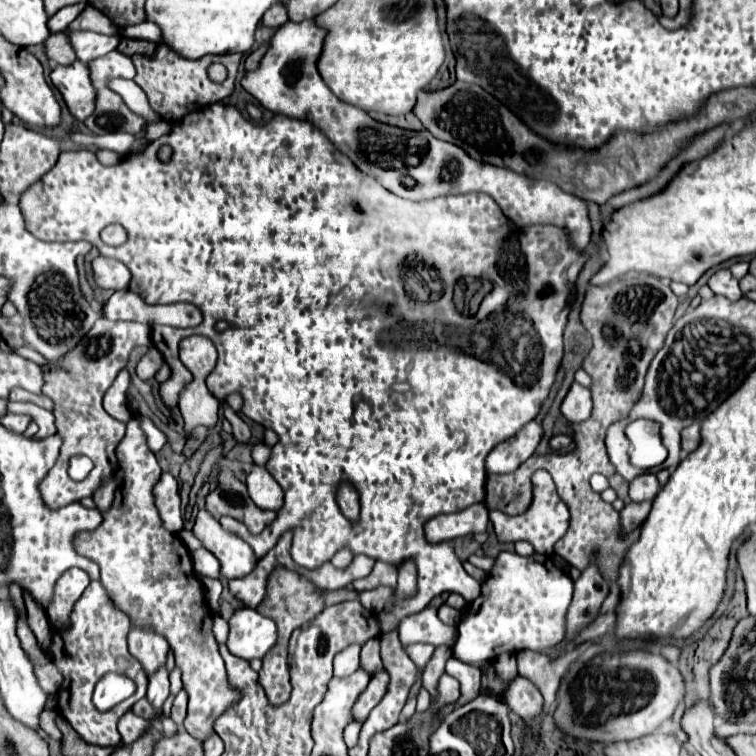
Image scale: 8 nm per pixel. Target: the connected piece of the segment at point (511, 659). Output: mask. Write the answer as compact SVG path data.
M501 655L497 659L497 673L499 673L501 679L513 679L517 675L515 655Z

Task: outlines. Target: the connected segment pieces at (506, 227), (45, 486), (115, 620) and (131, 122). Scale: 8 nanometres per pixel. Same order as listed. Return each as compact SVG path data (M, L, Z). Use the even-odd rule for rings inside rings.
M213 103L205 109L193 111L183 121L173 125L173 131L169 135L163 135L161 139L149 143L147 151L143 155L129 155L121 163L113 167L105 167L99 163L97 155L93 151L81 149L81 151L69 151L61 153L57 165L41 177L31 189L27 189L21 197L21 211L27 221L27 229L35 233L43 241L79 241L85 239L91 245L99 249L103 257L115 257L119 261L125 261L125 265L131 269L131 289L145 293L145 303L157 305L157 303L193 303L201 309L203 321L197 327L191 329L177 329L177 327L153 327L153 345L163 355L163 359L171 365L171 379L161 383L161 397L167 403L167 407L177 405L177 395L193 379L189 369L179 361L177 345L181 339L189 335L205 335L213 341L217 347L219 359L215 369L209 373L209 391L223 401L229 393L241 393L243 395L243 415L253 419L255 423L273 429L279 435L279 441L271 447L271 457L265 465L265 469L271 473L271 477L281 485L285 491L283 507L277 511L277 519L267 525L261 533L253 535L241 521L229 516L223 516L219 521L227 531L237 533L243 541L247 541L255 555L261 559L267 551L271 551L279 539L279 535L287 529L293 529L293 545L291 545L291 557L299 567L305 569L317 569L323 563L331 561L331 557L341 551L349 549L353 555L367 555L375 561L383 561L393 567L401 567L405 561L413 561L417 567L417 593L411 597L401 599L397 591L385 601L383 609L379 611L379 629L381 633L389 633L399 627L399 621L407 615L419 613L425 609L433 597L455 591L463 595L467 601L473 601L479 595L479 583L467 575L463 569L457 553L455 543L439 543L431 545L425 541L423 535L423 523L435 515L441 513L457 513L467 509L475 503L485 503L485 459L489 451L493 451L501 441L507 441L509 437L515 437L529 421L537 417L541 411L541 405L549 397L549 391L555 383L557 371L561 367L563 359L563 331L567 325L567 315L563 315L563 309L567 307L569 289L575 285L581 269L589 261L589 255L585 249L575 249L571 243L569 231L555 225L529 225L525 229L515 229L515 223L503 215L501 209L495 209L495 205L437 205L437 199L433 199L433 209L405 209L405 221L393 221L393 209L381 209L381 185L359 171L353 161L349 161L347 155L339 153L337 147L309 121L291 119L285 115L275 115L269 123L255 125L247 121L235 107ZM163 145L169 145L173 149L173 155L167 163L159 159L159 149ZM109 223L121 223L127 229L127 243L121 247L109 247L101 241L99 233ZM417 259L423 263L435 267L437 271L425 271L425 267L417 269ZM465 275L477 275L491 279L495 287L501 287L501 307L491 307L495 295L489 295L485 305L479 307L476 318L482 321L491 314L501 311L501 315L489 317L489 325L477 325L471 323L473 319L467 319L455 311L453 305L453 287L459 281L459 277ZM553 289L553 295L547 295L547 299L541 299L537 291ZM217 321L227 321L227 329L217 333L213 327ZM393 381L407 381L411 383L411 391L405 395L393 393L389 387ZM347 479L353 483L353 487L359 491L361 497L361 515L357 521L349 521L345 515L341 515L339 505L335 501L335 489L339 481Z
M99 319L89 331L89 335L77 345L77 349L73 349L73 353L67 353L61 361L43 367L45 369L43 393L51 397L55 403L55 419L57 419L55 425L57 425L57 433L63 437L59 461L55 463L55 467L49 471L49 475L39 487L49 507L57 509L73 501L81 501L83 497L93 497L95 491L101 485L105 485L105 481L109 481L119 469L115 447L125 435L125 423L113 419L103 409L101 401L105 391L119 375L119 371L127 367L133 347L149 345L149 341L151 341L151 329L147 325L133 321ZM73 455L87 455L93 461L93 471L81 483L75 483L67 473L69 459Z
M91 581L85 593L75 603L69 619L71 623L67 629L53 629L53 643L49 647L51 661L57 665L57 669L65 677L59 689L59 701L57 701L59 713L71 723L71 727L79 733L79 737L85 743L101 745L101 747L117 745L121 741L121 735L117 731L119 719L133 707L133 703L143 699L147 693L147 673L141 667L141 663L127 651L127 631L131 627L129 615L113 605L101 581ZM111 671L133 679L137 685L137 691L123 703L101 713L95 709L91 695L93 695L95 683L105 673L111 673Z
M99 89L97 91L97 103L93 115L85 121L85 125L95 133L103 135L109 131L125 131L125 133L141 133L147 125L147 121L133 113L117 93L109 89Z

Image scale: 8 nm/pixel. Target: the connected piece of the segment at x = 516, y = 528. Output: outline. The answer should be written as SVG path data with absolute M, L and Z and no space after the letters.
M537 471L533 477L533 503L527 509L527 513L519 515L519 517L509 517L505 513L499 511L489 511L489 519L495 527L495 533L501 541L529 541L535 549L535 553L541 555L551 555L553 553L553 545L557 543L557 539L561 539L569 527L569 511L565 507L565 503L557 497L553 479L545 473L545 471Z

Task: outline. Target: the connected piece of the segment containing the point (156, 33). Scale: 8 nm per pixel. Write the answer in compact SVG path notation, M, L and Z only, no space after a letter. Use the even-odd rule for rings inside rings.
M143 21L139 25L133 25L127 27L127 29L121 29L121 33L125 33L125 37L129 39L147 39L147 41L153 41L153 43L161 43L161 29L157 23L151 23L151 21Z

